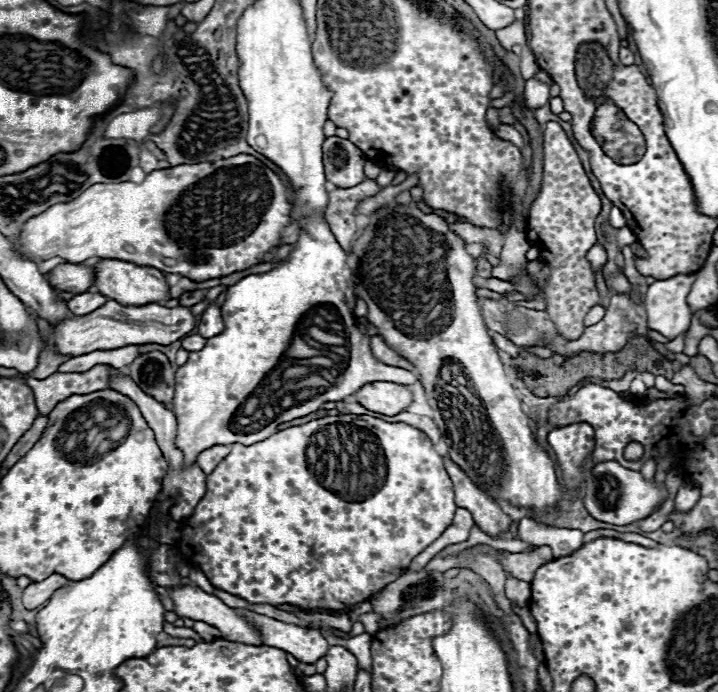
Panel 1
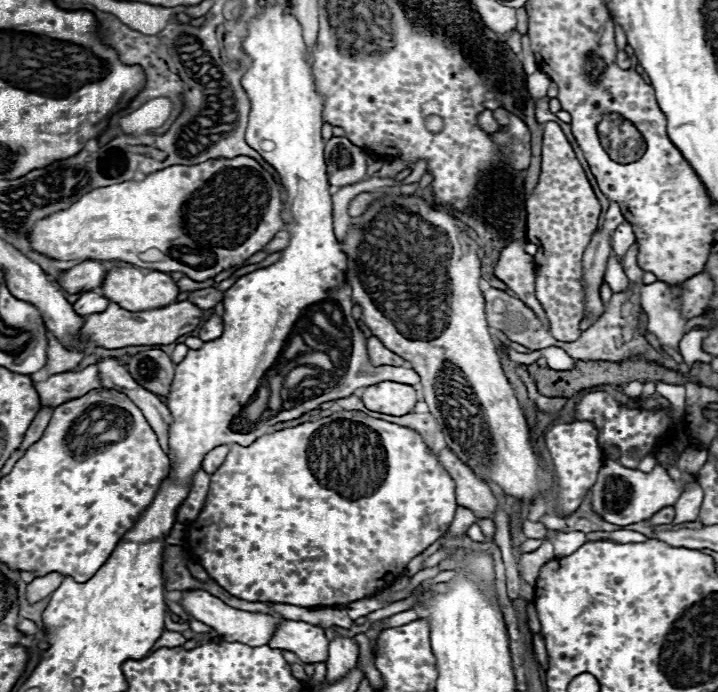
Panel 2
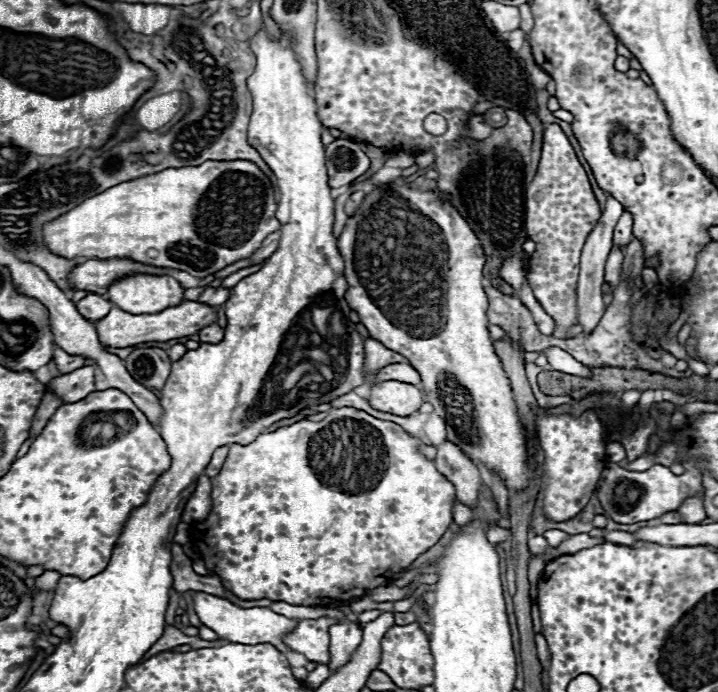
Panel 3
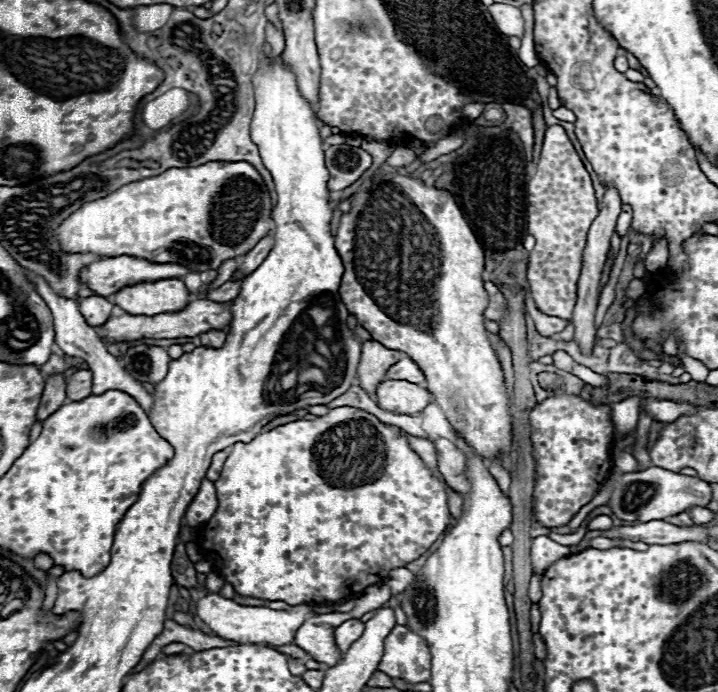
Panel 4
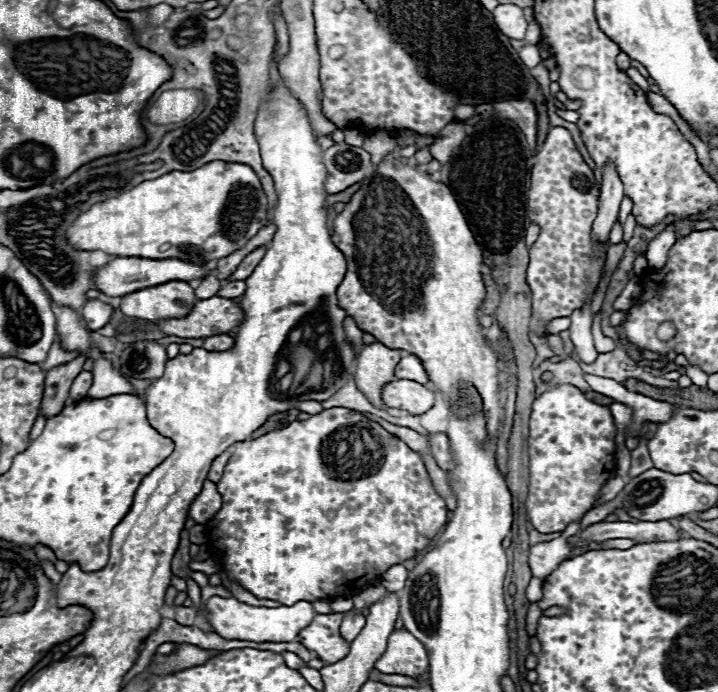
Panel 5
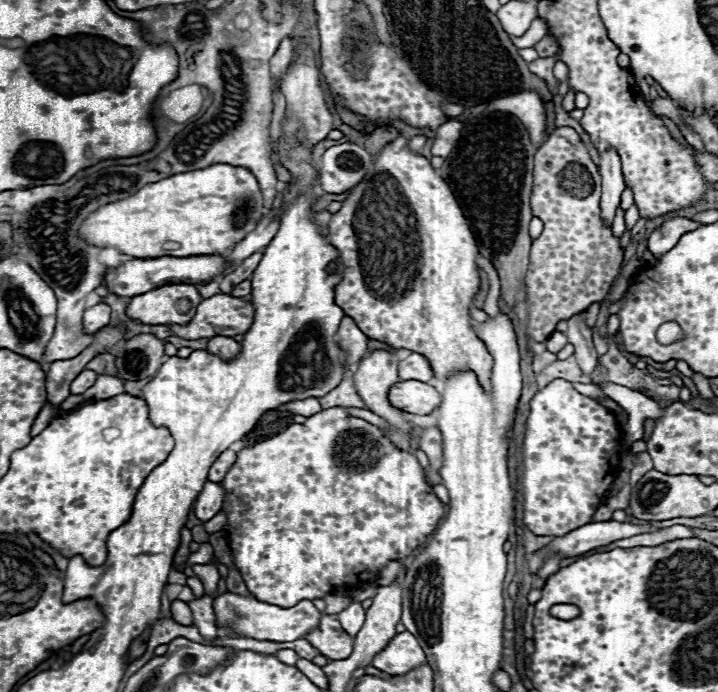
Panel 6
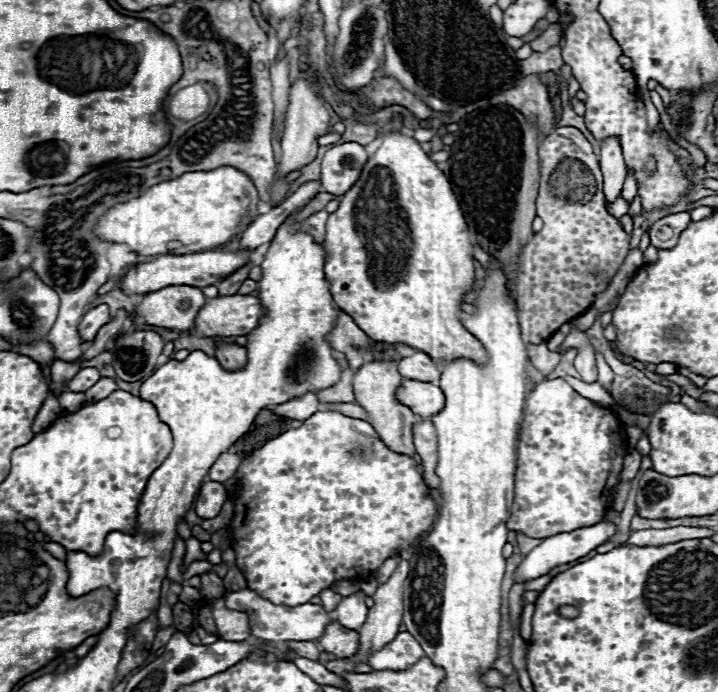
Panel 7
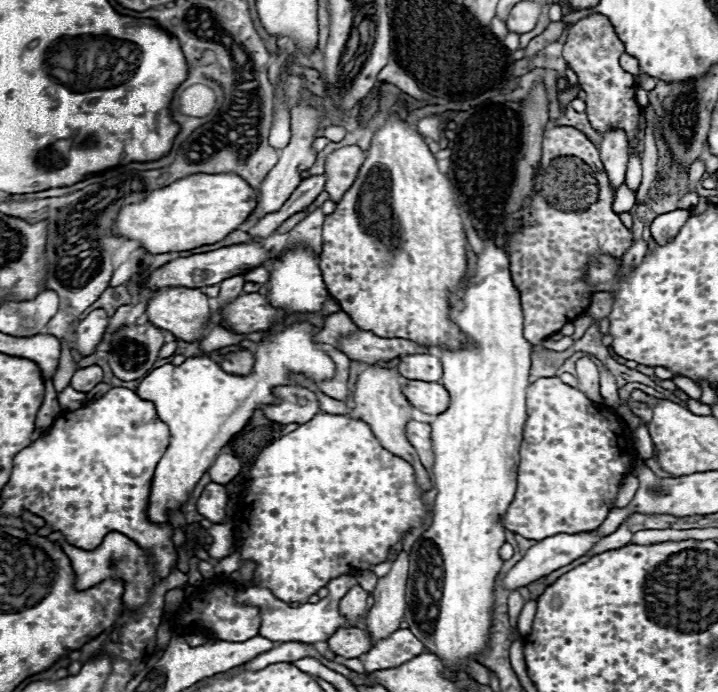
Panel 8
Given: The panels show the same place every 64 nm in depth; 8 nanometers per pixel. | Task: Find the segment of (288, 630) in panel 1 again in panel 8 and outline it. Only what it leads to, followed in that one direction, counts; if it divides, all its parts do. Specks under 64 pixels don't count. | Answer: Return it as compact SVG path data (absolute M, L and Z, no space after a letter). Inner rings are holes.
M338 628L328 640L328 648L344 658L358 658L364 652L372 648L372 642L368 636L364 636L364 630L358 628Z

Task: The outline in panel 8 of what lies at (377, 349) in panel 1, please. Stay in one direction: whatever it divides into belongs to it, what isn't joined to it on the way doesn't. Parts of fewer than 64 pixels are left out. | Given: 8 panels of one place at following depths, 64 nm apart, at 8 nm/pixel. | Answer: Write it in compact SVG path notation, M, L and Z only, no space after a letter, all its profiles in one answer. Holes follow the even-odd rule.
M376 364L366 366L366 370L356 380L356 388L354 388L354 412L350 416L358 418L358 420L364 420L372 428L372 432L380 440L380 444L384 448L388 448L388 452L392 452L392 454L408 460L414 466L414 472L416 472L420 488L422 490L430 490L432 484L430 484L428 472L420 464L420 460L416 456L416 450L412 448L412 444L408 442L408 436L406 436L406 424L412 420L412 416L410 416L410 404L402 396L400 388L402 386L398 382L398 372L396 370L380 368Z

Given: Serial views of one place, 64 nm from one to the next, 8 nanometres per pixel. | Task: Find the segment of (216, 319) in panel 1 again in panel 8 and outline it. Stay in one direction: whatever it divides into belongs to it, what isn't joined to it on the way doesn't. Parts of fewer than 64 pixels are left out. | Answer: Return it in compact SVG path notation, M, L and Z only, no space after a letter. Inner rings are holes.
M232 350L224 354L224 360L220 362L220 366L228 372L228 374L248 374L252 370L254 358L250 350Z

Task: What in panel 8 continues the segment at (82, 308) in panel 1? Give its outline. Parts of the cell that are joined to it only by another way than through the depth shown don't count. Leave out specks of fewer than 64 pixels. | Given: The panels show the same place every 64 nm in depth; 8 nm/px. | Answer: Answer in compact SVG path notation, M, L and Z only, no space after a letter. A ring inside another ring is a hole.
M104 308L92 310L78 326L76 326L76 350L82 356L90 356L102 340L104 328L108 326L108 314Z

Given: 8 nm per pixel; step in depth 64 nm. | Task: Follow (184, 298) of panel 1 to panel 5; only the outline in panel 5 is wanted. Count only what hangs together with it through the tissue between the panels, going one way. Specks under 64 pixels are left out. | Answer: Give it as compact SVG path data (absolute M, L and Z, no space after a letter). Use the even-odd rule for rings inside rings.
M234 280L234 282L226 282L226 284L218 290L216 296L232 296L232 298L238 298L238 296L244 294L244 290L246 290L246 284L244 284L242 280Z

